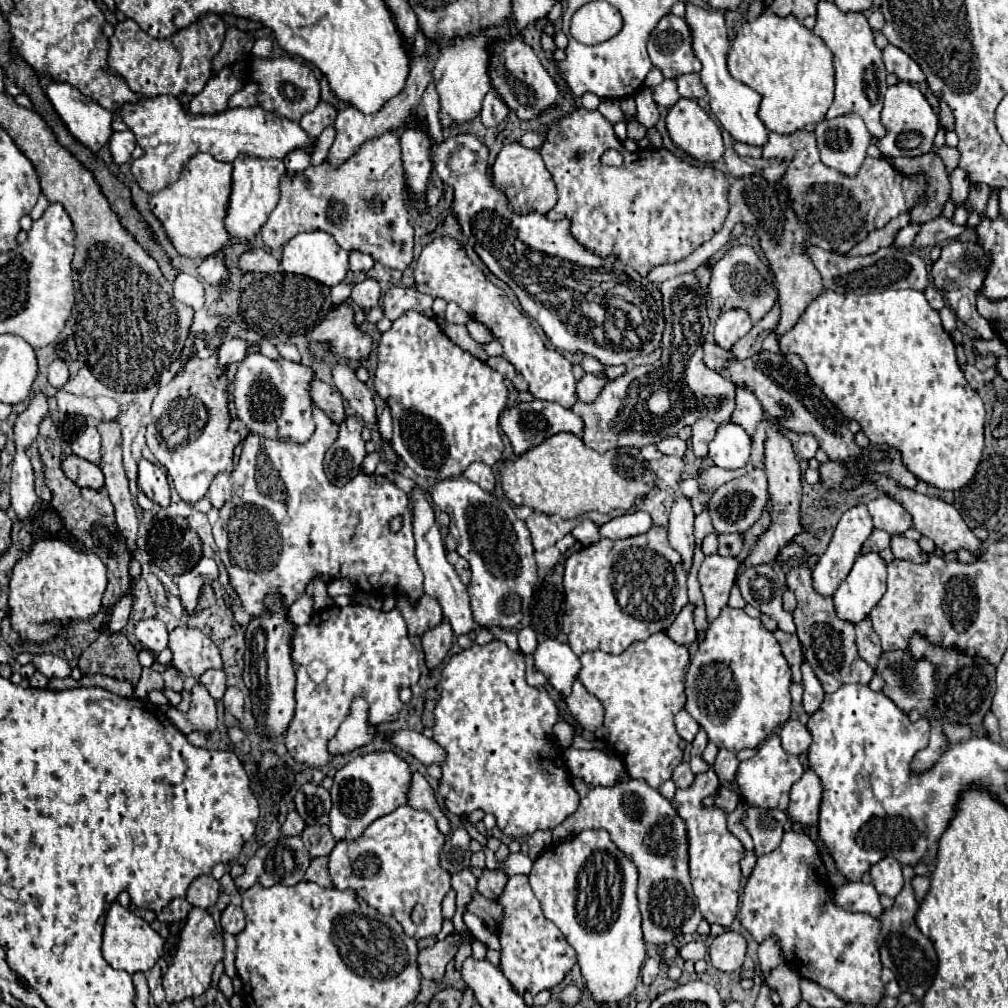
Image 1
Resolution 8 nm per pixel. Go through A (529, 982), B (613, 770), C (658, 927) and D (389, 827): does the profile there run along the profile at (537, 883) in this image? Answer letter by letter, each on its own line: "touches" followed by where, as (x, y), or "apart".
A: touches (550, 920)
B: apart
C: touches (636, 869)
D: apart

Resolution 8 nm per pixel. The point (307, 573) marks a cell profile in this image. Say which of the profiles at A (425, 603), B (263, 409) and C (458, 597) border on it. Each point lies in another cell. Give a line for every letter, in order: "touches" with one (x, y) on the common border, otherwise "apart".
A: touches (409, 599)
B: touches (288, 438)
C: touches (415, 546)

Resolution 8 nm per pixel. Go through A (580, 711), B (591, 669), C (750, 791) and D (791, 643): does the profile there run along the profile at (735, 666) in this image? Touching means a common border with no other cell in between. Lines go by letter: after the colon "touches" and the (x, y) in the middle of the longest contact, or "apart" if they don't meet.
A: apart
B: touches (684, 682)
C: touches (767, 737)
D: touches (783, 655)

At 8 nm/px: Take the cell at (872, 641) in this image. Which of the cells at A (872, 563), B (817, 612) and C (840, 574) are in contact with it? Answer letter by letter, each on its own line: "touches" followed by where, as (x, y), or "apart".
A: touches (861, 619)
B: touches (857, 649)
C: apart

